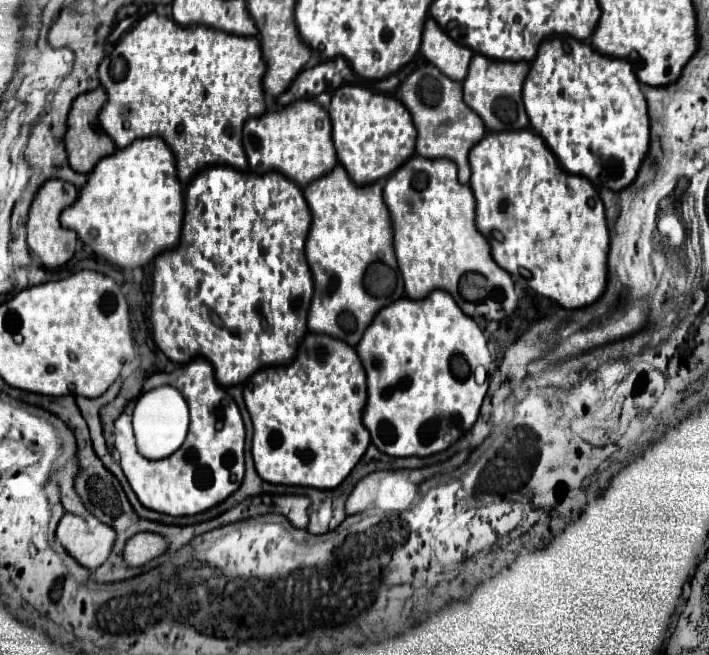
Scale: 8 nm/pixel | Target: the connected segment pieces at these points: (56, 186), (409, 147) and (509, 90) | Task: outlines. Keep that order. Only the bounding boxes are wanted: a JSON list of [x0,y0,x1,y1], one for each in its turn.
[[28,178,78,268],[330,86,416,184],[464,54,530,132]]

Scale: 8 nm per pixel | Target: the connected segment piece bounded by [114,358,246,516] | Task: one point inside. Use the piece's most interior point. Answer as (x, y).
(209, 466)

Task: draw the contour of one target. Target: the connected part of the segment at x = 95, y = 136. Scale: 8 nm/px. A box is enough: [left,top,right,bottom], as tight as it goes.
[64,88,114,174]

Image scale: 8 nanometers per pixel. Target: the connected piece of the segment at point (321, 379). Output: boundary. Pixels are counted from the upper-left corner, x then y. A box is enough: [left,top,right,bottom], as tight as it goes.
[244,332,370,490]

